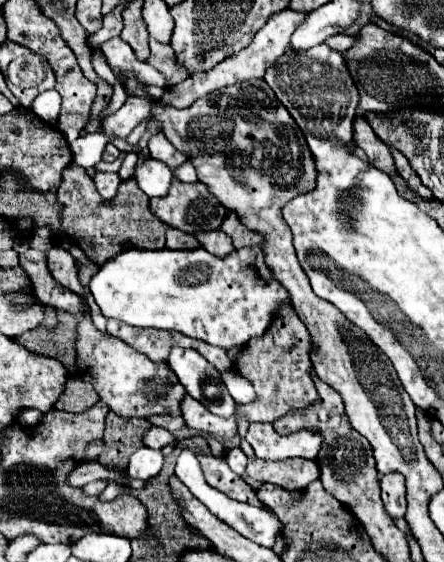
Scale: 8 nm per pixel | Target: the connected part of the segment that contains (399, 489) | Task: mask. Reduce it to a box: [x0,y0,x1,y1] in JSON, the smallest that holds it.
[381,474,407,518]

